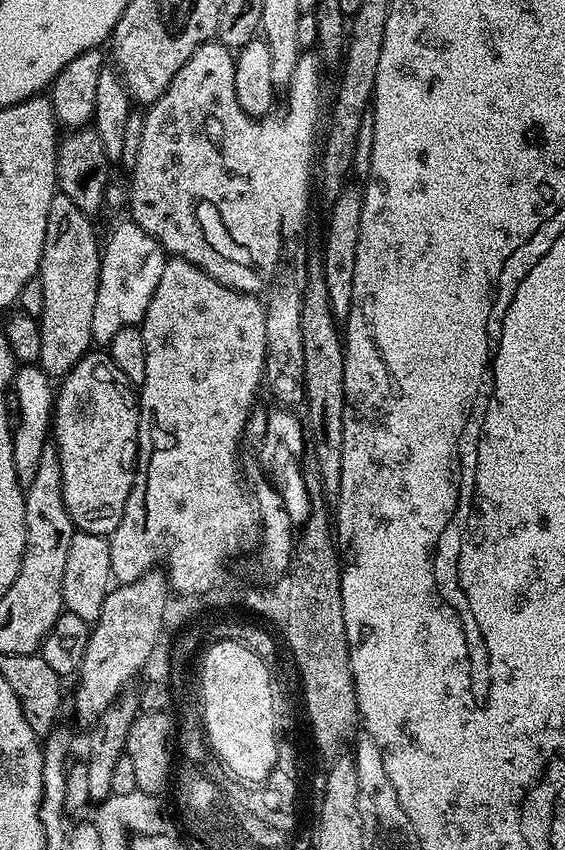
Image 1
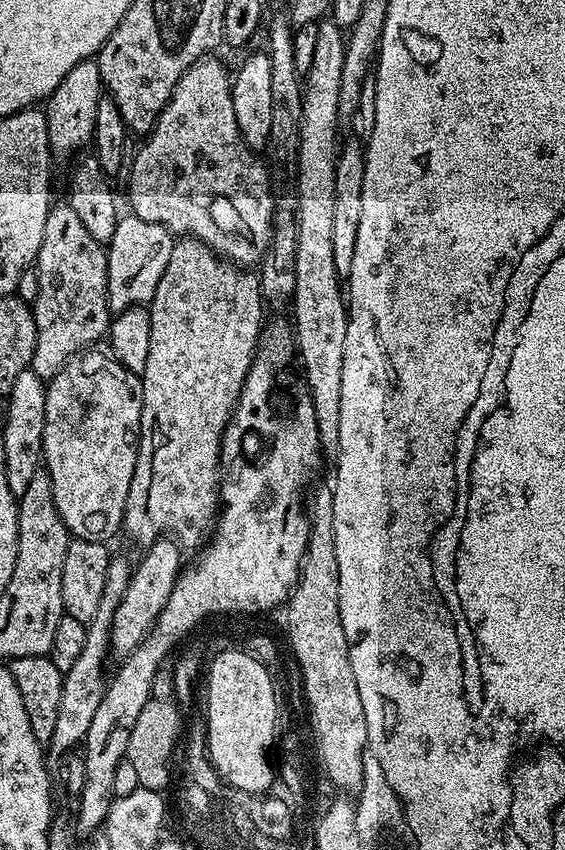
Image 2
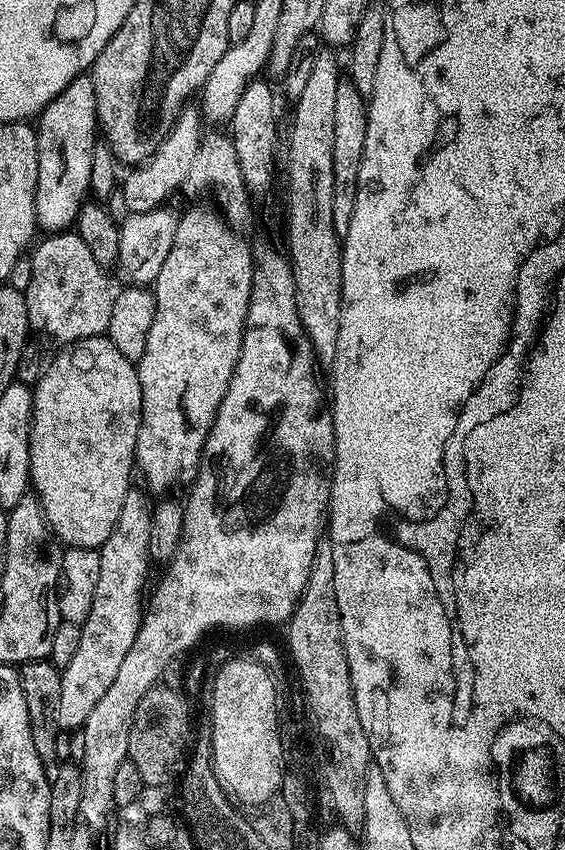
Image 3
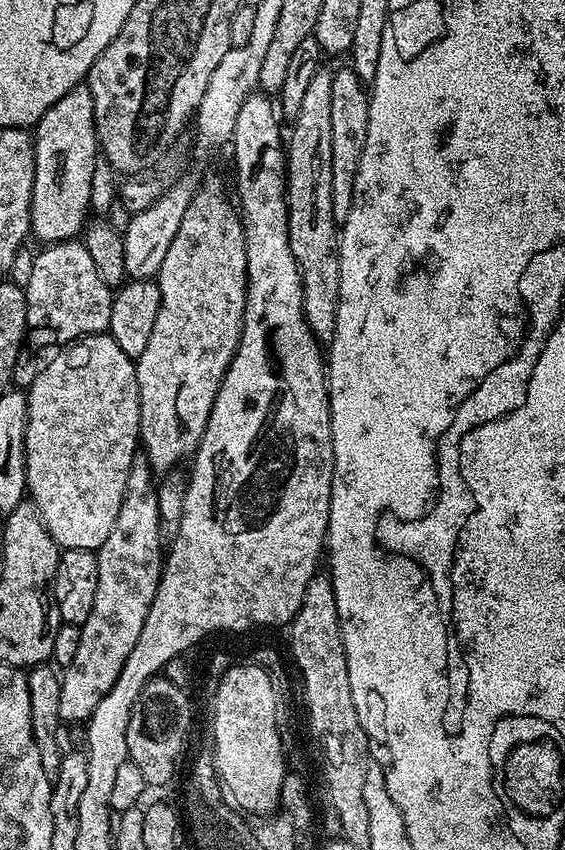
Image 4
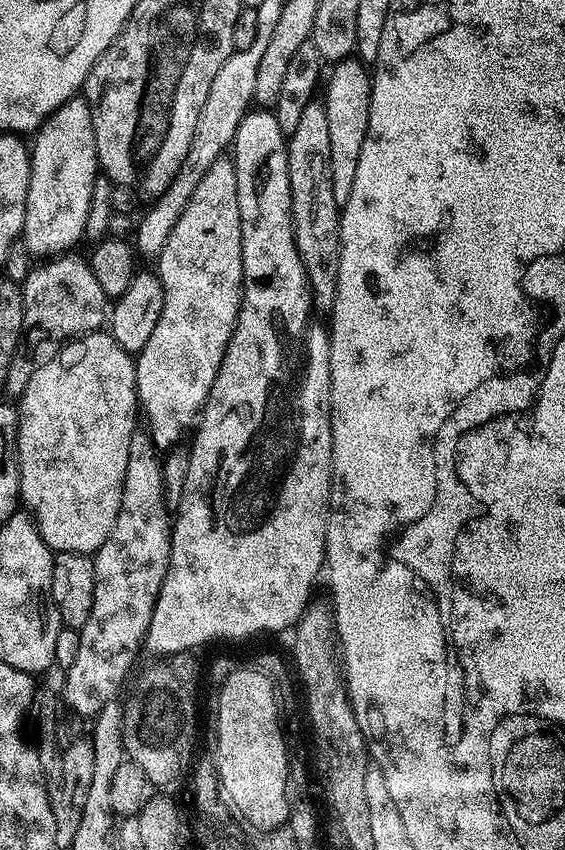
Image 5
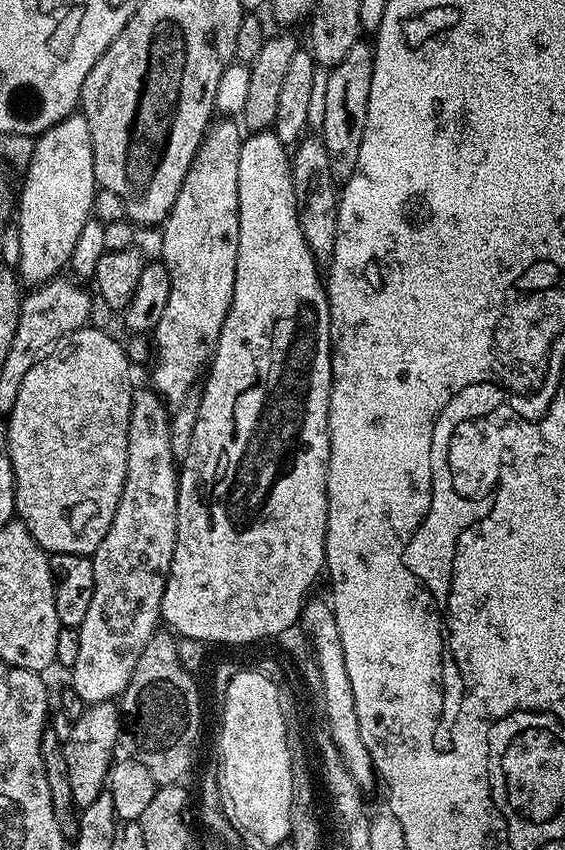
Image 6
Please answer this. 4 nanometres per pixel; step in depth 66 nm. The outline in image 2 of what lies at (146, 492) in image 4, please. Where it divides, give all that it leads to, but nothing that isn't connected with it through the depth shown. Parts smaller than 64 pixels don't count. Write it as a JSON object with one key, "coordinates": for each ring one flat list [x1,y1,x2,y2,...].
{"coordinates":[[109,559,106,570,106,582,100,595,98,614,87,624,86,646,82,646,82,654,70,666,70,670,63,673,64,685,62,686,62,700,58,708,58,718,55,721,55,729,51,743,47,745,46,756,49,761,68,756,83,741,84,736,90,730,90,722,94,718,94,710,98,710,98,702,102,702,106,687,106,675,104,676,104,659,110,656,110,637,112,634,112,619,114,610,126,594,126,586,132,577,133,565,124,560]]}

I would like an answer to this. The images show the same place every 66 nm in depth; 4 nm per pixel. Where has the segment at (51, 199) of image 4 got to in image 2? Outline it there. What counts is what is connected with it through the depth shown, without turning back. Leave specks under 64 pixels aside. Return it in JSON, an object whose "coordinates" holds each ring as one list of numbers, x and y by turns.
{"coordinates":[[96,58,78,62,78,66,74,66,74,70,70,70,70,74,62,78,62,82,58,82,58,86,46,101,46,126,50,138,50,151,57,161,68,159,71,161,73,157,83,153,91,145,94,117,104,91,100,62]]}

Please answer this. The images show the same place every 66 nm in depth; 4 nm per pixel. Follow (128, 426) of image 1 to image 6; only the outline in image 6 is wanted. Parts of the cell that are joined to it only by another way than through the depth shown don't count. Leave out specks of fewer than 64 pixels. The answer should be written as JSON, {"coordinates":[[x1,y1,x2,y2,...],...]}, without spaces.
{"coordinates":[[85,326,77,332,71,332,59,346,53,347,47,354,41,355,34,366,22,378,22,386,18,390,18,398,14,402,11,412,7,413,8,425,8,453,16,479,16,516,30,530,34,542,45,552,51,554,78,554,86,556,95,552,96,547,106,538,106,530,110,530,110,522,114,522,114,510,118,510,120,495,126,482,126,466,128,465,128,419,132,405,132,376,128,373,130,361,123,343,119,344,103,328]]}

